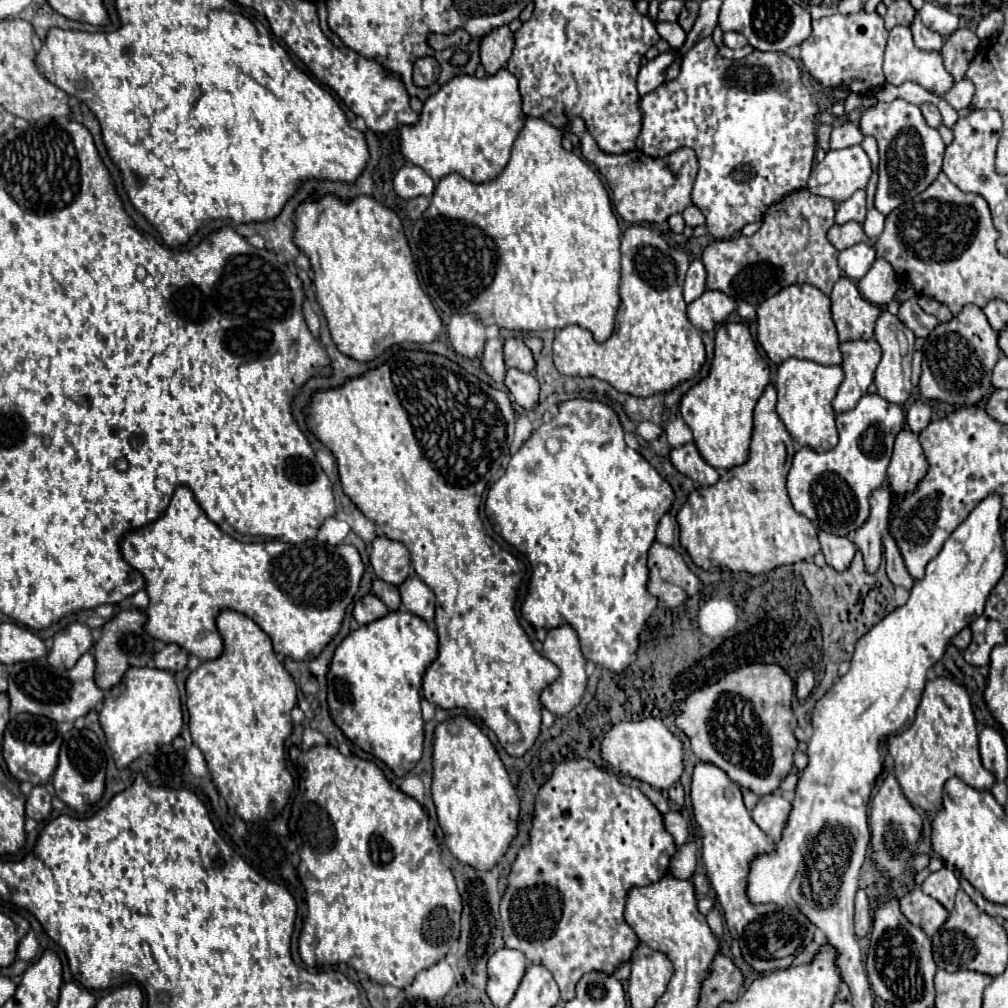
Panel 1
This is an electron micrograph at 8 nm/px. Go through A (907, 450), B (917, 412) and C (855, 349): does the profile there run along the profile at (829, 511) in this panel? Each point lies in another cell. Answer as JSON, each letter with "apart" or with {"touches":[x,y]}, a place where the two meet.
{"A":{"touches":[892,451]},"B":{"touches":[904,417]},"C":{"touches":[853,407]}}

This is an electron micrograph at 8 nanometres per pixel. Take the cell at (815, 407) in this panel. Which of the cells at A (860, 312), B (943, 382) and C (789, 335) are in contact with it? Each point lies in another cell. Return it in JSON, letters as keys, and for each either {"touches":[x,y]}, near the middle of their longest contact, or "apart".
{"A":"apart","B":"apart","C":{"touches":[810,360]}}

